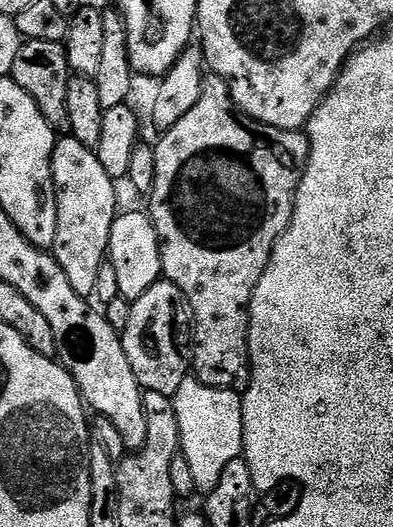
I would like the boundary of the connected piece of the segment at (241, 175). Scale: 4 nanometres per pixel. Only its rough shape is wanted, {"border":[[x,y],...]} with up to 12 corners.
{"border":[[223,76],[161,133],[148,215],[192,372],[250,385],[250,303],[310,137]]}

